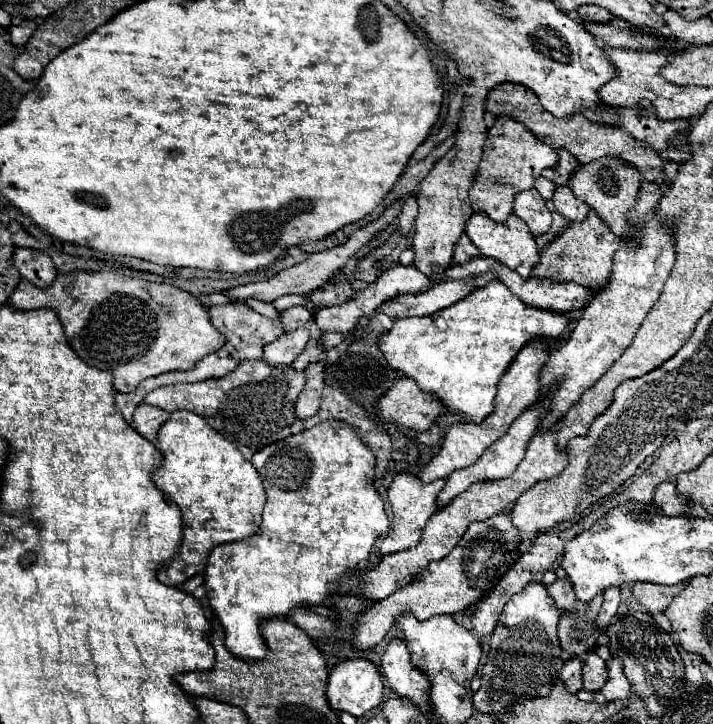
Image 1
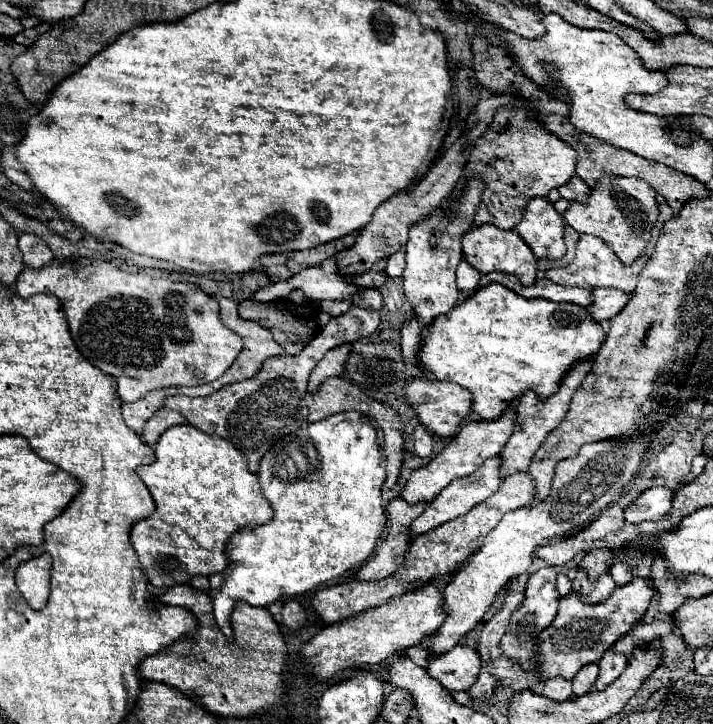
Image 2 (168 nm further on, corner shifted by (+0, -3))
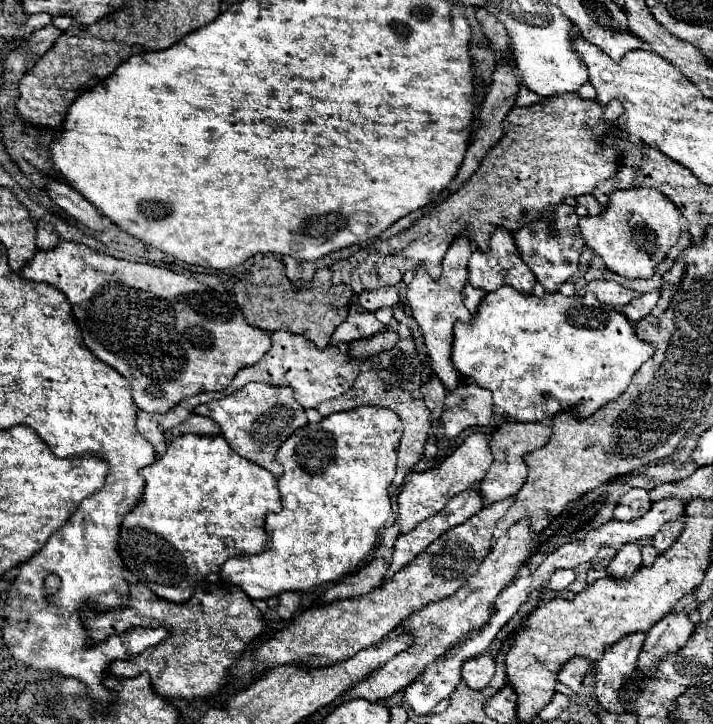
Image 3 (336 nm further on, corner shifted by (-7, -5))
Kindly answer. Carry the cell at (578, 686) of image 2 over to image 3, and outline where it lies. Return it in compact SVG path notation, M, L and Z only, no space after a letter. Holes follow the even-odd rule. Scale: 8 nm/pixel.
M586 657L568 659L568 661L560 667L560 671L558 671L558 681L564 683L564 685L568 685L574 693L578 693L580 687L582 687L582 679L584 679L584 675L586 675L588 669L592 669L592 665L588 663Z

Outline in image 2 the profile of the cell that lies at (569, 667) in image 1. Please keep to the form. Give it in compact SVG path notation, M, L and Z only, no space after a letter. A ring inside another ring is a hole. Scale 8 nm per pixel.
M555 677L555 679L549 679L543 687L543 695L553 699L553 701L567 701L571 699L573 695L573 685L569 679L563 679L563 677Z

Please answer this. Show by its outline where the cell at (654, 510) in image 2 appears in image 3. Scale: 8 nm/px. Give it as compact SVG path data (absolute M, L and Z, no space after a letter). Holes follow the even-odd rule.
M630 489L628 493L624 493L612 513L614 519L618 521L634 521L638 517L642 517L646 511L650 511L652 503L648 499L648 491L646 489Z

